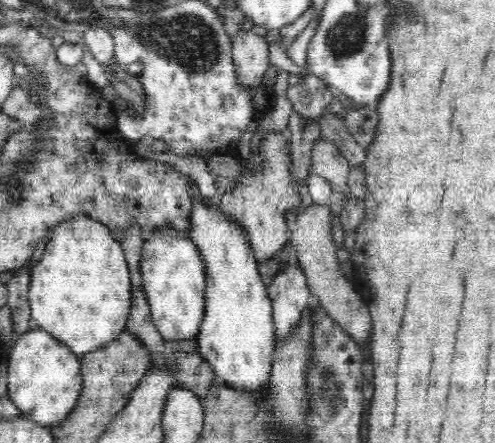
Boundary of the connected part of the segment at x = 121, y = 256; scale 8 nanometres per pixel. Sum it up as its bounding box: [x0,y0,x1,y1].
[28,214,132,357]

